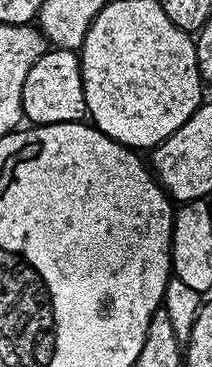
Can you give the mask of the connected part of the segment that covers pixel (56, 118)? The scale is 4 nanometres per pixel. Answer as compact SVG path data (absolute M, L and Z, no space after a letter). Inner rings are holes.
M48 48L41 59L29 67L29 75L25 75L25 83L21 87L21 103L23 116L32 126L82 122L88 112L80 54L73 49Z

